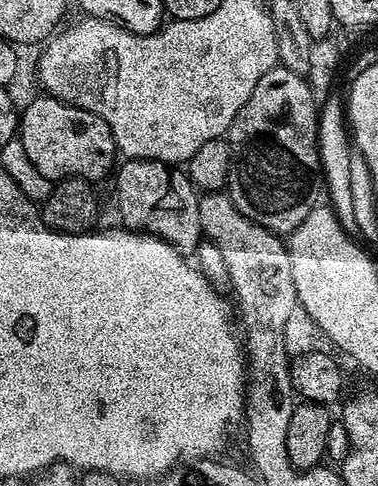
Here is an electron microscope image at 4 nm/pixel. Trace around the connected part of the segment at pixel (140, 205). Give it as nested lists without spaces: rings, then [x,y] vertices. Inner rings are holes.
[[[128,158],[123,163],[114,172],[116,208],[120,211],[121,222],[124,223],[121,225],[128,230],[157,236],[172,248],[178,249],[181,254],[195,253],[202,239],[200,196],[197,189],[192,187],[187,171],[177,170],[160,160]]]

